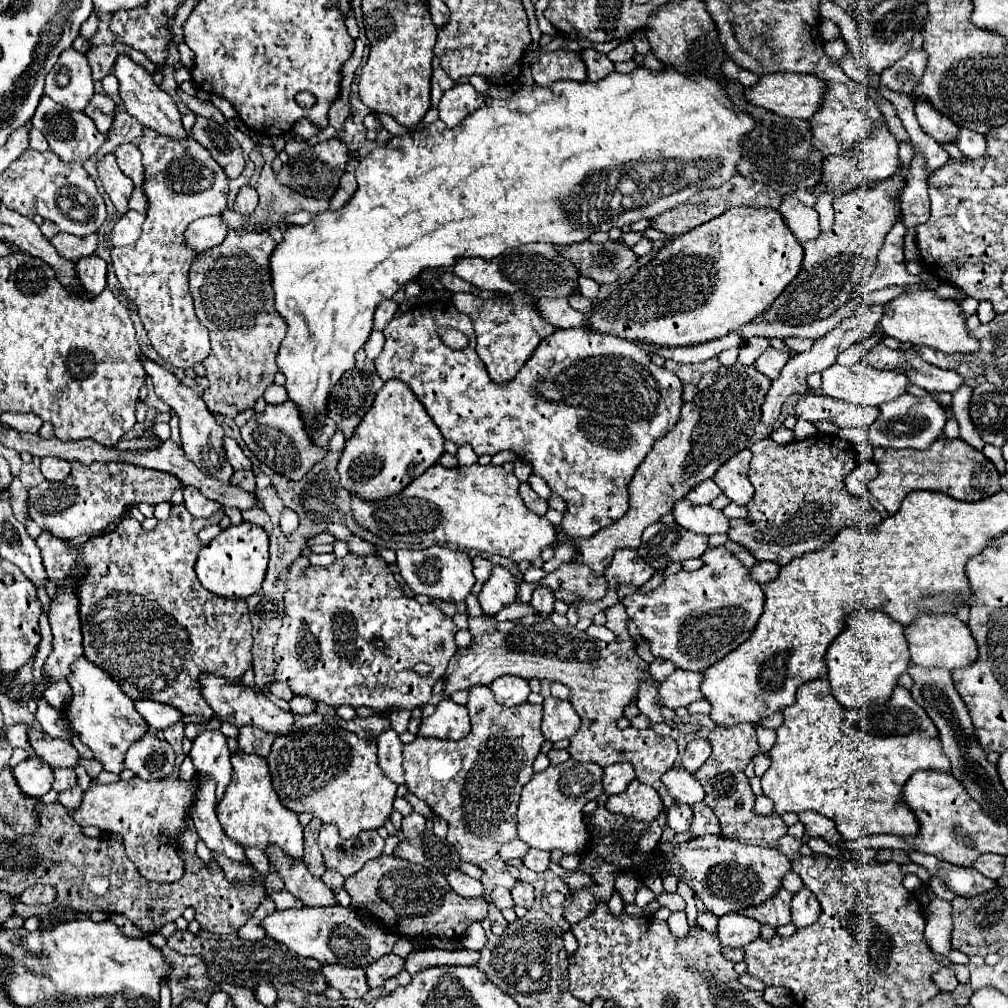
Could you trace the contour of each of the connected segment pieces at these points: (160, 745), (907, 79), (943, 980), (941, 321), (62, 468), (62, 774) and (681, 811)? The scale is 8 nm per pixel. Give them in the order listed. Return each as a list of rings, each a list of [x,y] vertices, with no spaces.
[[[145,733],[139,741],[135,741],[125,757],[125,767],[131,769],[141,779],[165,779],[173,775],[175,769],[175,753],[173,747],[159,739],[157,735]]]
[[[909,49],[899,63],[895,63],[893,67],[889,67],[887,71],[883,71],[881,75],[881,83],[893,91],[899,93],[913,93],[913,89],[917,87],[919,79],[923,77],[927,65],[927,53],[925,49]]]
[[[941,967],[939,971],[931,973],[931,979],[939,987],[941,993],[949,993],[949,991],[953,991],[957,987],[957,979],[953,975],[953,969],[949,969],[949,967]]]
[[[909,291],[901,293],[885,305],[881,331],[901,343],[911,343],[915,347],[935,347],[943,353],[975,353],[979,345],[967,333],[965,317],[953,299],[943,299],[935,291]]]
[[[41,459],[41,471],[47,481],[65,481],[71,475],[71,465],[65,459]]]
[[[53,769],[53,789],[55,791],[63,791],[67,787],[73,787],[77,785],[77,777],[75,777],[75,771],[73,769]]]
[[[690,806],[673,807],[673,809],[669,809],[669,813],[667,813],[667,825],[669,825],[671,829],[675,829],[677,833],[689,831],[692,820],[693,812]]]

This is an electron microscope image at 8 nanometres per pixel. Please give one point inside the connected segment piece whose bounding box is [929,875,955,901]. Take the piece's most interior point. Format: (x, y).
(939, 888)

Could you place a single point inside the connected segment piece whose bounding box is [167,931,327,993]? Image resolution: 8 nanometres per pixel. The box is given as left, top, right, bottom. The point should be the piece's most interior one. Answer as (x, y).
(231, 961)

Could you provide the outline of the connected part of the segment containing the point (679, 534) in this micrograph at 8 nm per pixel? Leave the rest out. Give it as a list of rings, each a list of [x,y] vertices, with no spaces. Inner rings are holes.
[[[659,521],[645,529],[637,551],[645,559],[645,563],[649,563],[653,569],[659,569],[659,567],[667,567],[669,563],[679,563],[679,561],[685,561],[691,557],[701,557],[705,553],[705,549],[707,549],[707,535],[691,533],[683,527],[679,527],[677,523],[661,523]]]

